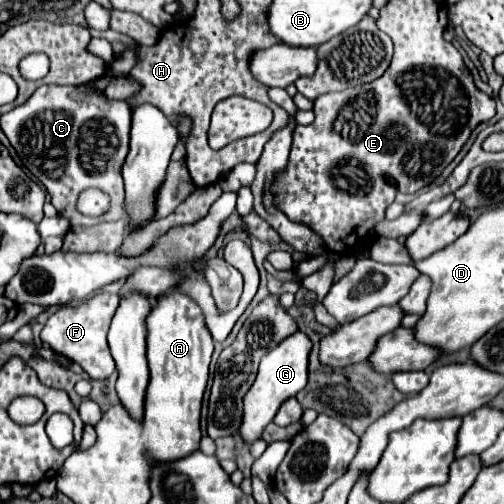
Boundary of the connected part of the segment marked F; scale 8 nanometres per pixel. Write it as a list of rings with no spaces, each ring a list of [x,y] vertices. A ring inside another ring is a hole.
[[[98,292],[82,306],[60,306],[46,322],[40,338],[50,344],[50,348],[68,360],[80,364],[92,380],[106,380],[114,372],[114,360],[110,356],[110,348],[106,342],[106,332],[110,328],[110,320],[116,312],[118,296],[110,292]]]

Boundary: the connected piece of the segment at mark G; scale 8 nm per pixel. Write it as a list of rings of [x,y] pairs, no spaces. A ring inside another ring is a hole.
[[[296,332],[296,334],[288,336],[286,340],[282,340],[274,350],[270,350],[262,358],[258,376],[256,376],[254,384],[250,386],[250,392],[246,392],[246,398],[244,398],[242,428],[238,430],[238,436],[242,438],[242,442],[254,444],[256,440],[260,440],[266,424],[270,424],[274,420],[274,416],[276,416],[278,408],[282,406],[282,402],[296,396],[306,386],[310,348],[312,348],[312,344],[310,344],[308,336],[304,336],[302,332]]]

